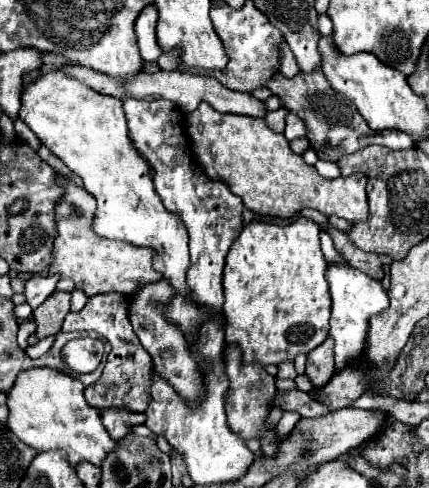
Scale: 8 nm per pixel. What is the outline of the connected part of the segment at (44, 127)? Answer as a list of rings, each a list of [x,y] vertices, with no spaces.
[[[56,69],[22,87],[20,119],[26,121],[42,145],[46,145],[78,177],[82,177],[86,191],[98,201],[94,231],[100,237],[120,239],[132,245],[146,245],[156,251],[154,269],[162,271],[162,275],[176,289],[176,295],[164,313],[170,321],[178,323],[184,337],[194,335],[200,323],[208,319],[208,313],[202,313],[202,307],[188,303],[188,299],[182,297],[182,291],[186,291],[186,271],[190,265],[188,235],[180,219],[164,209],[154,191],[152,169],[146,159],[138,155],[128,137],[122,101],[118,97],[100,95]]]

